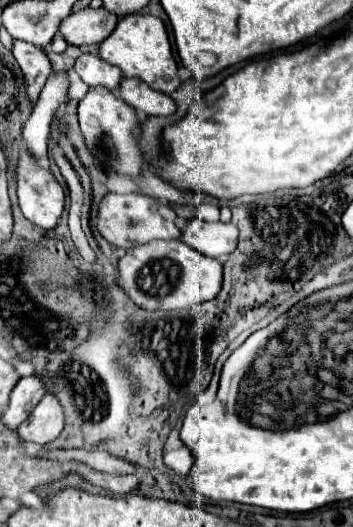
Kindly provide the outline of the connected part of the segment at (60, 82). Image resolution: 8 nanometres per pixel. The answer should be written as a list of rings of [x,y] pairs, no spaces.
[[[67,72],[53,74],[45,88],[41,90],[41,96],[37,104],[33,106],[31,114],[23,122],[23,140],[27,144],[27,152],[41,164],[47,166],[47,136],[51,130],[51,122],[55,118],[55,112],[61,104],[69,100],[69,76]]]

